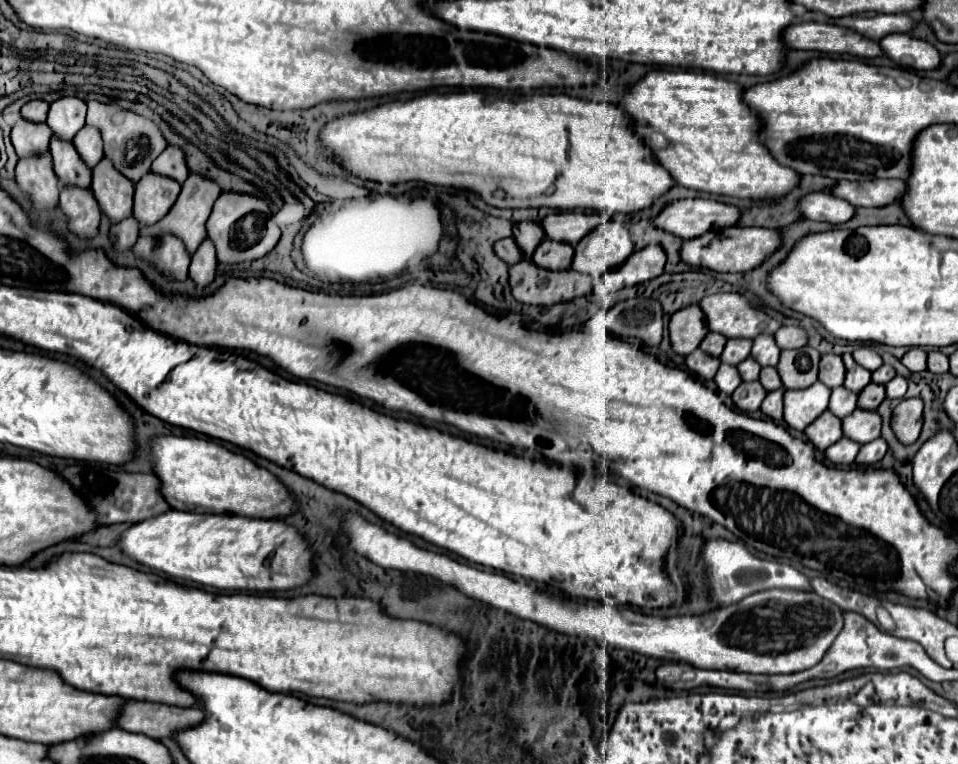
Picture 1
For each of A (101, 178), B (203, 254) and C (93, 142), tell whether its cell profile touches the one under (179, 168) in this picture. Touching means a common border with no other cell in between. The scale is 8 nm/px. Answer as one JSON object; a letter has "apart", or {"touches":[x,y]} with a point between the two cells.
{"A":"apart","B":"apart","C":"apart"}

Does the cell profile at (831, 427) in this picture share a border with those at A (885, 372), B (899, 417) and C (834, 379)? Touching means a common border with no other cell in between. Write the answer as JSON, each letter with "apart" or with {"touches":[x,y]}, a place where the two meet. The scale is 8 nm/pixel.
{"A":"apart","B":"apart","C":"apart"}

